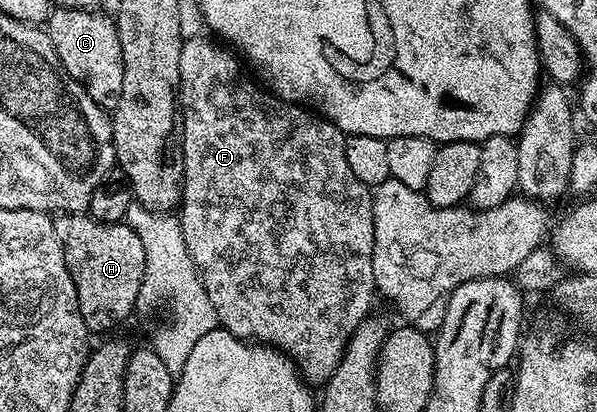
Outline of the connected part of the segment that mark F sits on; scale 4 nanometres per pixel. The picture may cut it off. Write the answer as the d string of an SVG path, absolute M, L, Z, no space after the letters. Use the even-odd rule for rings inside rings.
M189 35L178 58L180 75L178 116L182 121L184 150L184 193L180 195L178 219L182 226L182 238L186 242L186 250L190 250L190 258L194 262L196 273L204 283L210 302L214 302L219 327L225 328L239 340L255 342L287 352L289 358L299 368L300 375L309 385L323 386L334 374L334 370L338 370L338 362L342 362L342 354L354 330L358 330L358 326L373 311L372 299L377 299L378 296L372 265L374 258L372 192L369 185L359 180L354 175L354 170L350 170L350 162L346 162L344 145L346 136L341 125L333 124L331 120L313 114L303 106L280 99L279 95L265 90L259 83L251 84L240 69L241 61L227 47L221 46L207 35L204 36Z

